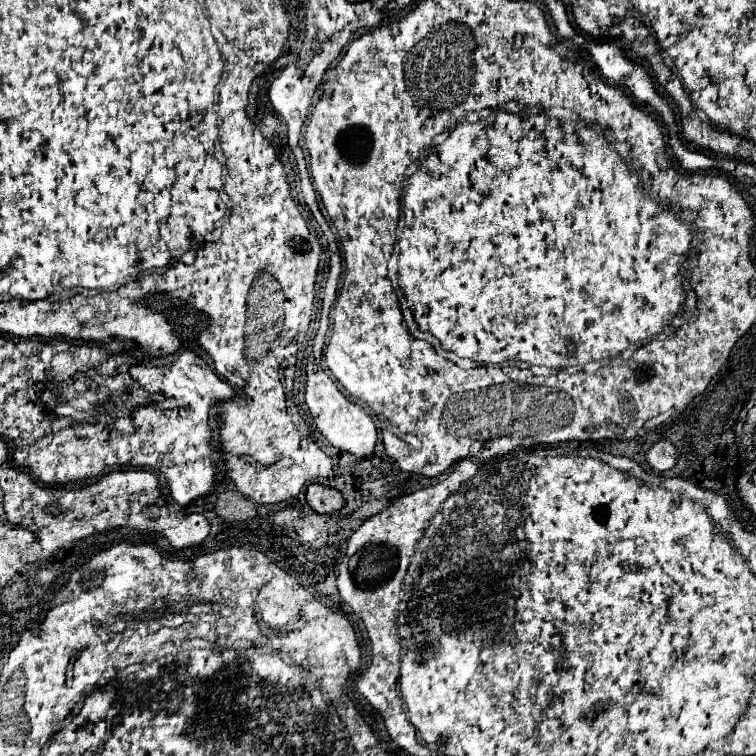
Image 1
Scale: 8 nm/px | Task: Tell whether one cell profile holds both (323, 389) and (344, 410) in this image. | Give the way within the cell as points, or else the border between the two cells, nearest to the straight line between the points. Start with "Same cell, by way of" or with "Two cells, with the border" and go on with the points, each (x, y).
Same cell, by way of (345, 409)

